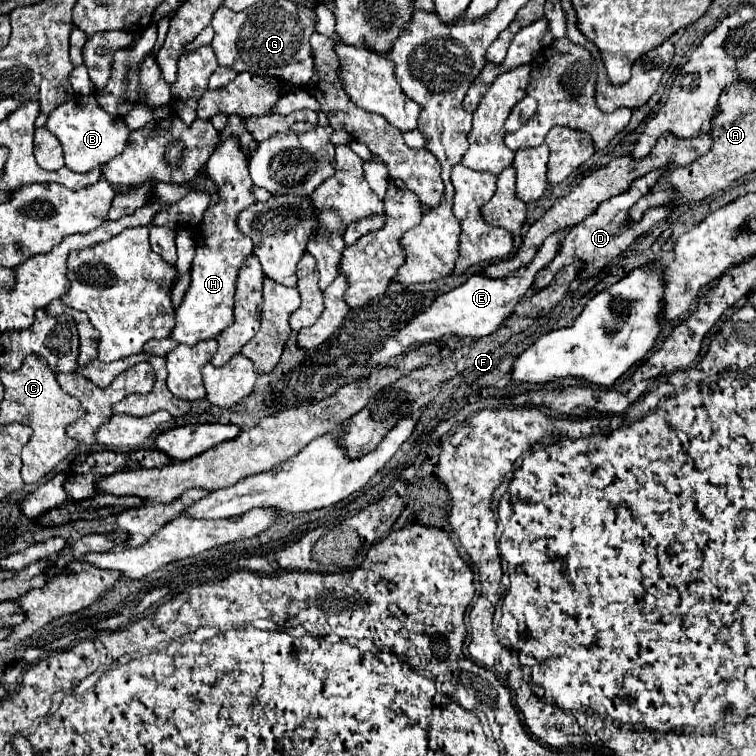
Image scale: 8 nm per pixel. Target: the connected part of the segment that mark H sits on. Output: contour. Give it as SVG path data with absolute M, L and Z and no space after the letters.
M235 138L225 140L217 146L207 162L207 174L217 182L217 202L209 206L203 214L197 232L197 252L191 266L191 286L177 308L177 324L171 332L171 338L179 344L197 344L201 340L215 338L233 322L233 296L237 284L237 270L245 264L245 258L253 252L253 242L237 232L235 218L237 214L255 202L249 188L253 186L247 162L243 152L239 150L239 142Z

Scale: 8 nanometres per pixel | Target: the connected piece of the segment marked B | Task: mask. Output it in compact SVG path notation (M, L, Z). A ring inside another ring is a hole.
M93 94L75 96L69 102L57 106L57 110L49 114L45 128L51 134L55 134L57 140L61 142L63 154L67 158L67 168L73 172L87 172L109 162L111 158L123 152L129 138L129 130L123 124L123 120L117 116L109 116L105 110L101 110Z

